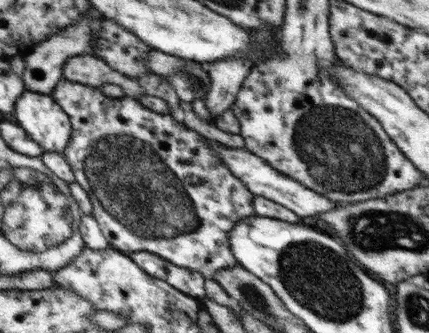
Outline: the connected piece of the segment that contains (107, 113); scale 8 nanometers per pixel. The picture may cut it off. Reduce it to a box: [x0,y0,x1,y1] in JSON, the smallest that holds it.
[50,78,255,278]

